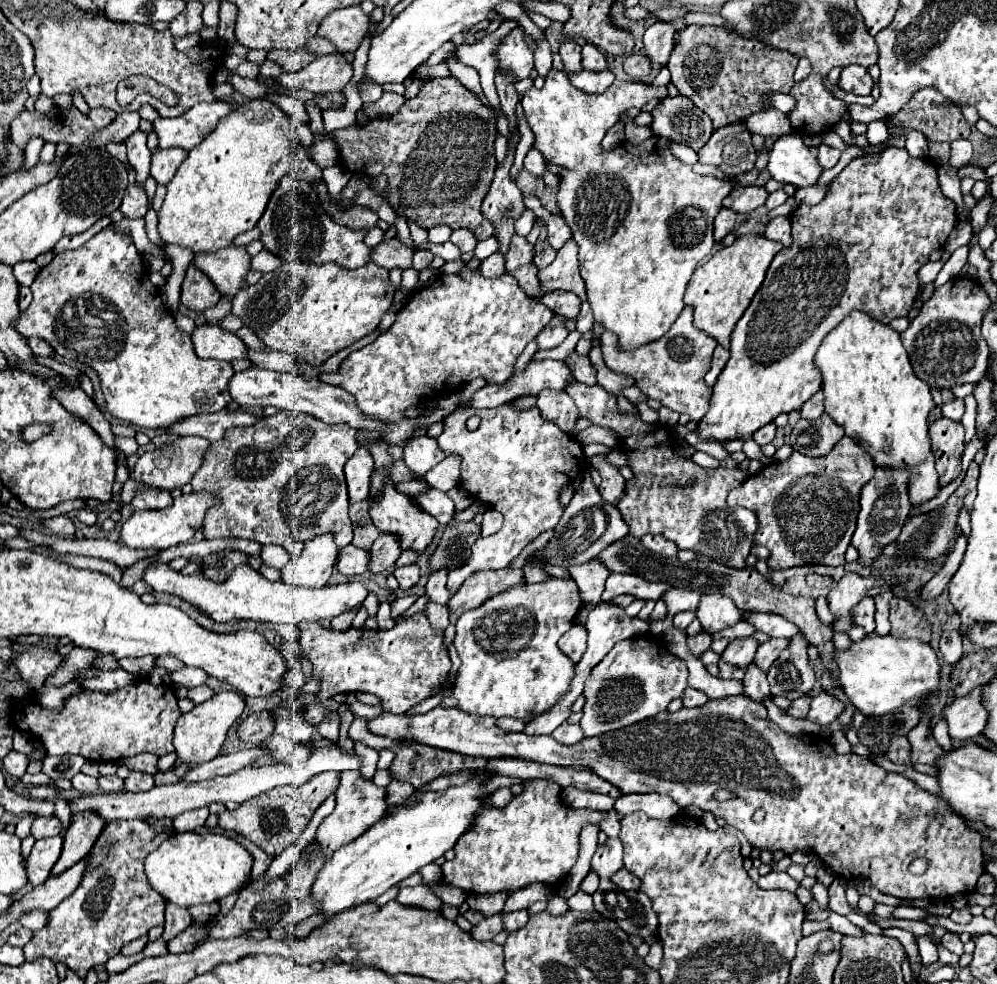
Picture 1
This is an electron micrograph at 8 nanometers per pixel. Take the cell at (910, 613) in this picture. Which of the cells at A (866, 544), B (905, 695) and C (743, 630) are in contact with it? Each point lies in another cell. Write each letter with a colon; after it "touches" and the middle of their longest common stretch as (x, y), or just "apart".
A: apart
B: touches (909, 638)
C: apart

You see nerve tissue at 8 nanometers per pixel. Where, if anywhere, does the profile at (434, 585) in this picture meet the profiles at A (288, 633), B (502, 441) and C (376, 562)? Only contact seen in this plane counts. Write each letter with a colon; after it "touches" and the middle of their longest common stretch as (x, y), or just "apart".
A: apart
B: touches (446, 585)
C: apart

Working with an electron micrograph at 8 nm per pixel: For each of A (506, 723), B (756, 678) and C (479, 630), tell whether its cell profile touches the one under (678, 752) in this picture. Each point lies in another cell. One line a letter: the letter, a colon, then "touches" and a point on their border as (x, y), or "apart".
A: touches (505, 730)
B: touches (751, 698)
C: touches (474, 713)

